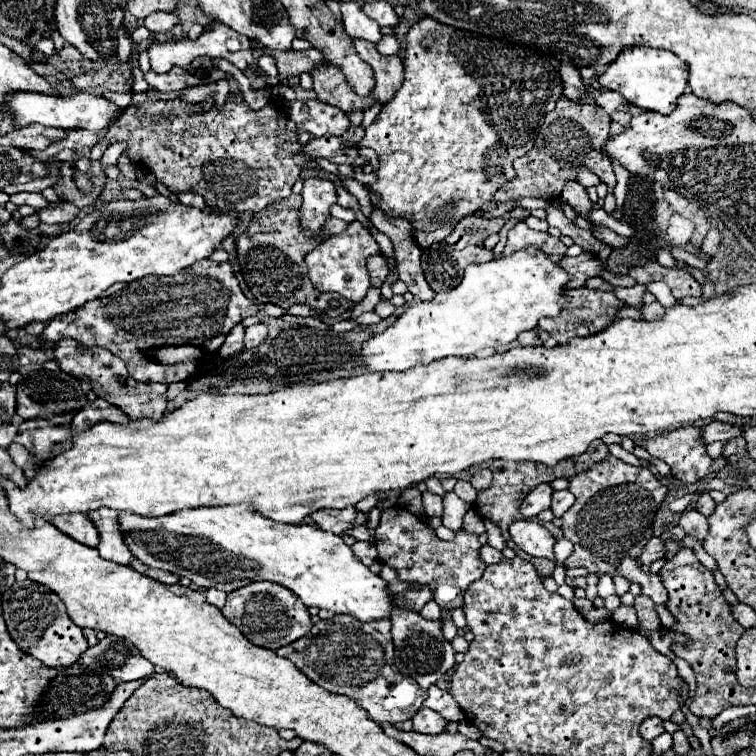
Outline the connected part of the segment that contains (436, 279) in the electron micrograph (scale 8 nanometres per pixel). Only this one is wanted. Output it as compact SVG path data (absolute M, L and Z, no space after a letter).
M447 242L433 244L421 256L423 272L433 292L449 292L461 282L463 270L469 264L489 260L493 260L493 252L487 252L481 246L467 246L465 250L453 250Z

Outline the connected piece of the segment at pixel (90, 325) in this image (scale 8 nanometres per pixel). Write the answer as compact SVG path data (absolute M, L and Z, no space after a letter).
M201 260L187 270L181 270L175 278L141 278L113 296L93 300L73 314L61 314L61 318L53 318L53 322L49 322L41 334L41 340L57 342L71 336L87 348L103 346L127 364L129 374L137 382L185 382L187 378L197 376L201 364L187 362L163 366L147 358L145 352L165 344L193 344L213 354L221 348L225 336L235 324L257 314L257 306L241 292L231 262L217 264L211 260Z

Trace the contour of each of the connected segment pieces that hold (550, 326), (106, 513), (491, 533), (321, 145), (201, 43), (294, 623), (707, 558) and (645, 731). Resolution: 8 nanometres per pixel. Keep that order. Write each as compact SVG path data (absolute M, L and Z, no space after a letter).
M585 286L579 290L567 290L567 298L569 298L569 304L563 308L563 312L557 318L543 318L539 322L539 328L547 330L559 344L569 342L575 336L593 336L593 334L605 330L605 326L609 326L609 322L615 322L617 312L623 306L627 306L613 292L589 290Z
M101 508L101 510L93 510L93 514L87 514L87 516L93 520L93 524L99 530L97 550L101 558L113 560L117 564L129 564L133 560L133 554L125 546L123 534L119 532L119 522L117 522L119 512L111 508Z
M485 520L485 528L487 528L487 538L489 538L489 546L503 550L505 548L505 538L501 536L501 532L497 530L495 524L491 524L489 520Z
M327 136L327 138L313 138L305 148L303 148L303 154L311 160L317 160L317 158L327 158L329 162L333 164L353 164L353 166L363 166L367 160L357 156L357 158L351 158L347 154L341 152L341 138L337 136Z
M211 24L211 26L213 26L213 30L203 32L199 40L187 42L187 38L183 38L183 42L179 42L181 52L183 52L181 60L185 62L185 66L181 66L181 68L187 68L199 56L211 56L211 58L225 58L243 72L253 68L257 76L267 76L259 68L257 60L253 58L251 50L249 50L251 48L249 38L237 34L235 30L229 30L229 26L221 26L221 24Z
M253 582L245 588L233 590L227 596L227 602L221 612L245 634L249 642L269 650L277 650L281 646L291 644L293 640L305 636L313 626L307 606L291 590L275 582Z
M699 540L699 544L693 548L693 552L697 554L698 560L703 564L707 569L714 571L717 569L717 564L712 556L707 554L705 550L703 550L703 540Z
M653 716L653 718L647 718L647 720L643 720L639 732L641 732L641 736L643 736L647 742L651 742L653 738L657 738L659 734L665 732L663 720L661 720L661 718L655 718L655 716Z

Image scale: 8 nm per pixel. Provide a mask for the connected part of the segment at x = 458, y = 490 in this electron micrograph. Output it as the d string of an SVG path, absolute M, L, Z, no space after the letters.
M459 480L453 492L455 492L461 500L465 500L465 502L475 502L475 498L477 498L477 490L475 490L469 482L465 482L465 480Z

